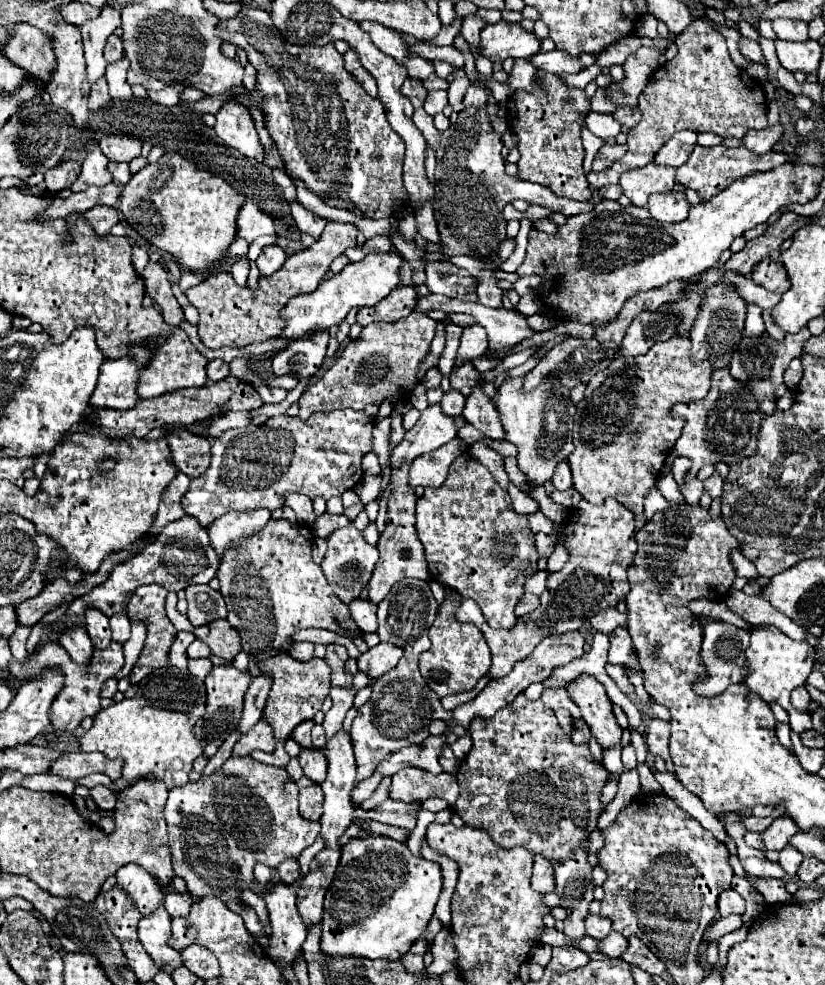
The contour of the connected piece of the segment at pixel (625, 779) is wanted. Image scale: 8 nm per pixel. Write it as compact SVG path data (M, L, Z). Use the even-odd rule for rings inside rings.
M633 769L633 771L623 773L621 779L619 779L619 791L617 791L615 799L613 799L613 801L605 807L605 811L601 813L601 817L599 817L599 821L597 821L597 829L599 829L599 831L607 829L607 825L611 825L611 821L615 821L617 813L619 813L623 807L627 807L639 793L641 793L641 787L639 787L639 775L637 775L637 771Z

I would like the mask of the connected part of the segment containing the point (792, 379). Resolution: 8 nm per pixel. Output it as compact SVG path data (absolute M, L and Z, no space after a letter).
M795 359L789 363L787 371L785 371L785 385L789 387L789 391L795 391L799 381L801 381L801 375L803 375L803 367L801 367L801 359Z

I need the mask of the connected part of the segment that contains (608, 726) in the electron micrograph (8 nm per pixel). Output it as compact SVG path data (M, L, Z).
M587 675L577 677L573 683L567 685L569 697L579 705L583 721L589 725L593 737L603 749L621 747L621 733L615 715L613 715L613 703L609 701L605 687Z

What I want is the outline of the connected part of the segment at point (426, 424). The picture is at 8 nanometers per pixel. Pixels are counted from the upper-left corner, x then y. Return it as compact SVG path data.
M429 405L425 411L421 411L415 427L409 429L403 441L393 449L391 467L397 469L403 463L411 463L415 457L439 449L455 435L457 429L453 425L453 417L447 417L439 405Z

